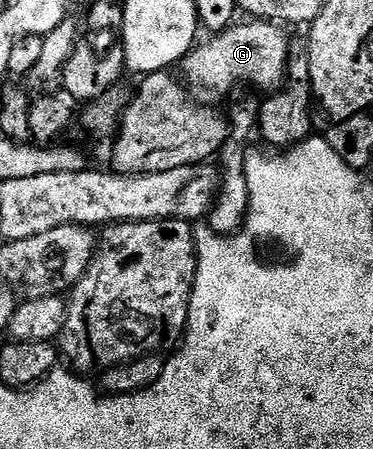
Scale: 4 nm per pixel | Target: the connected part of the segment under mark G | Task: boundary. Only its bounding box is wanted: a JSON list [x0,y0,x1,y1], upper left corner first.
[183,21,291,95]

